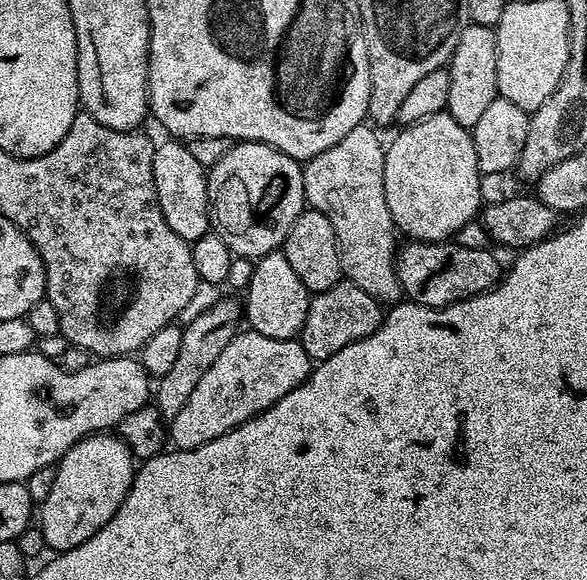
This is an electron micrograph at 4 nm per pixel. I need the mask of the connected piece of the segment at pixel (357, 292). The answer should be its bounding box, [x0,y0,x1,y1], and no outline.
[298,279,382,363]

